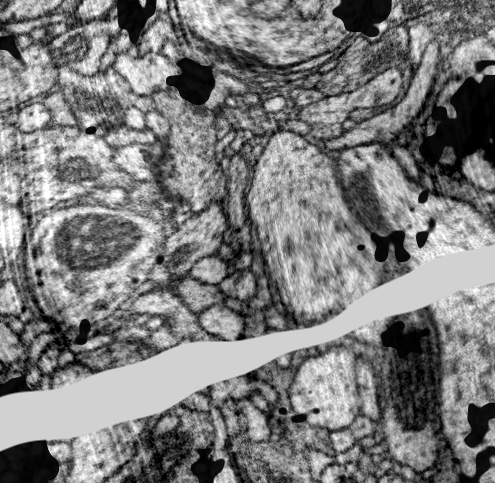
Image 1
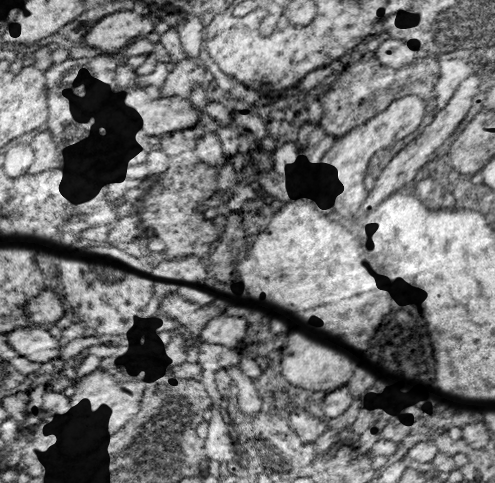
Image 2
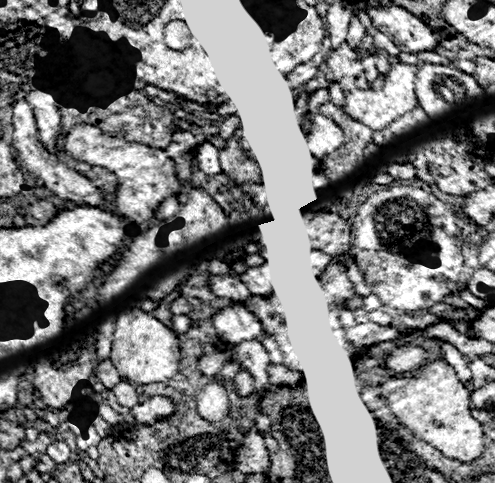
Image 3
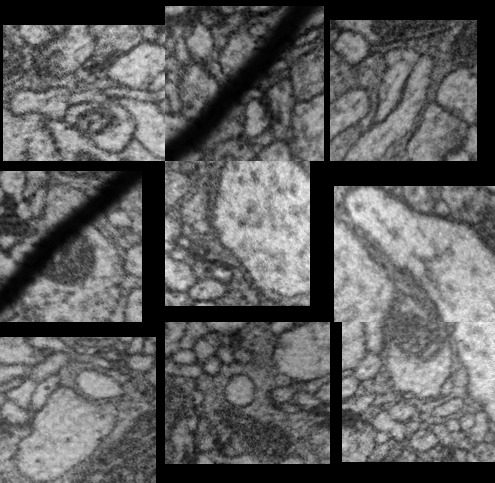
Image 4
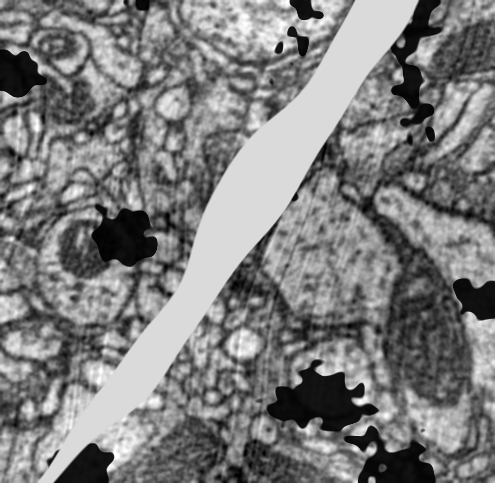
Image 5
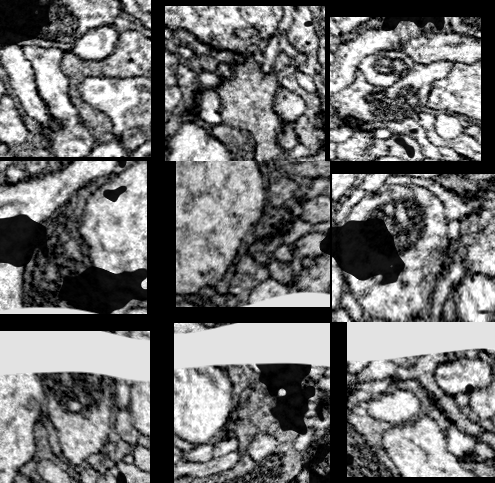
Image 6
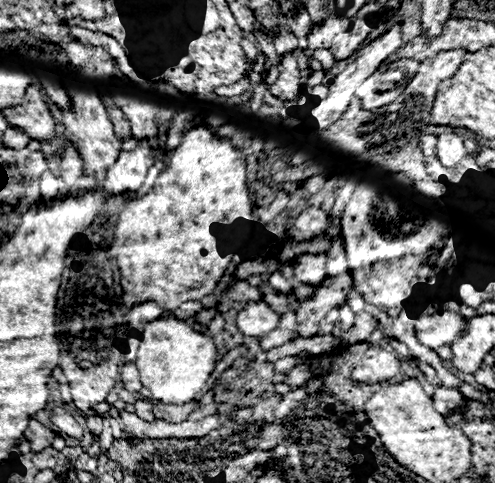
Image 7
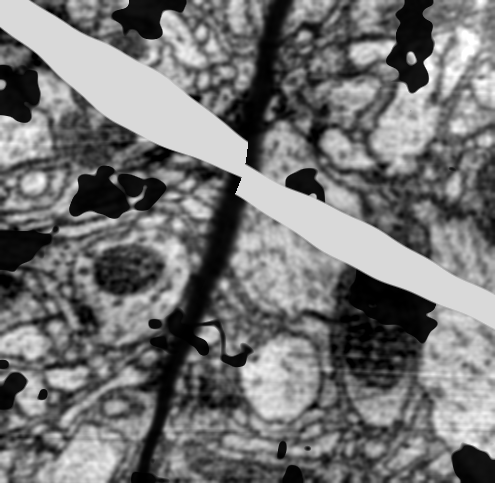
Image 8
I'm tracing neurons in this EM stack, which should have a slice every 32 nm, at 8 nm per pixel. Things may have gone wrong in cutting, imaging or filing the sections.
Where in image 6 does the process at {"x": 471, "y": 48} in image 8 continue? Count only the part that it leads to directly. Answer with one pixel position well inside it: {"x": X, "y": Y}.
{"x": 23, "y": 79}

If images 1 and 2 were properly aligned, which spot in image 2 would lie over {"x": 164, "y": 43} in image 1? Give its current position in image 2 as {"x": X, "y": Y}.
{"x": 194, "y": 87}

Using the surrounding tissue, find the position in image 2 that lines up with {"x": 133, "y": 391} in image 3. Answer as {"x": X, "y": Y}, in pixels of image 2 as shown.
{"x": 329, "y": 401}

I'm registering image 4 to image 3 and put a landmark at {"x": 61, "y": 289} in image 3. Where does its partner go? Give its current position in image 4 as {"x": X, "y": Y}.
{"x": 428, "y": 290}

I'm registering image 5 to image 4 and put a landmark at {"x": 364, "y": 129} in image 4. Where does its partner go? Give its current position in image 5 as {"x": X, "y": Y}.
{"x": 418, "y": 144}

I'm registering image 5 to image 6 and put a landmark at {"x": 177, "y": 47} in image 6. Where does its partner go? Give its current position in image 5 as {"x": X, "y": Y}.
{"x": 303, "y": 65}

